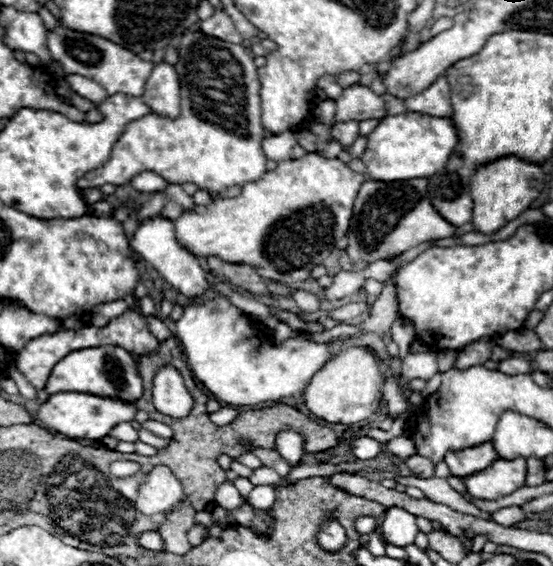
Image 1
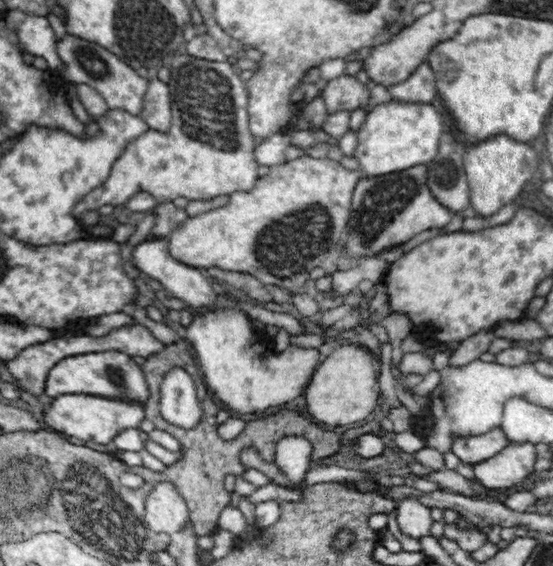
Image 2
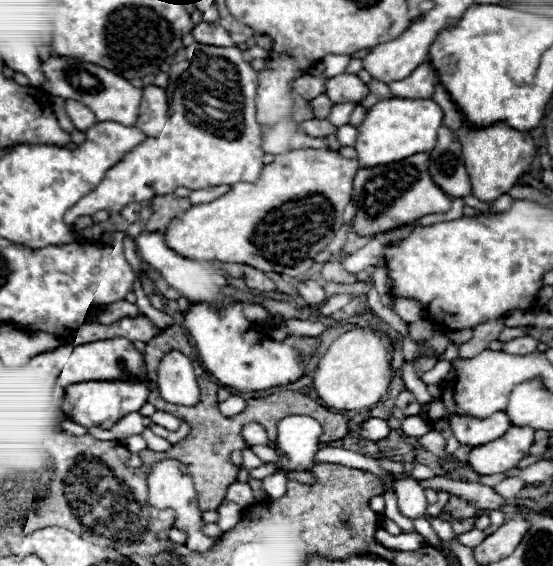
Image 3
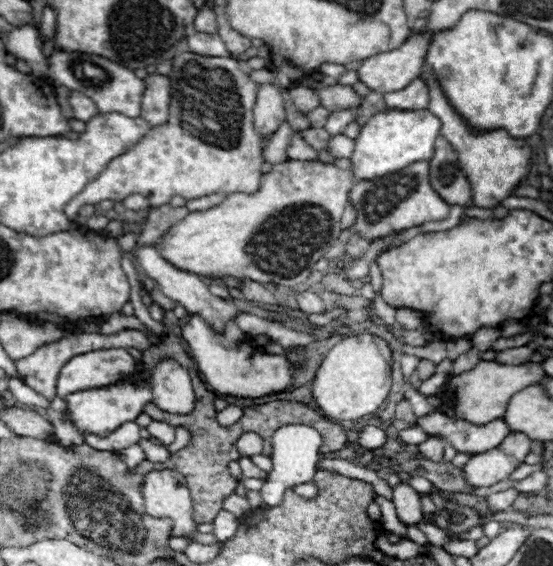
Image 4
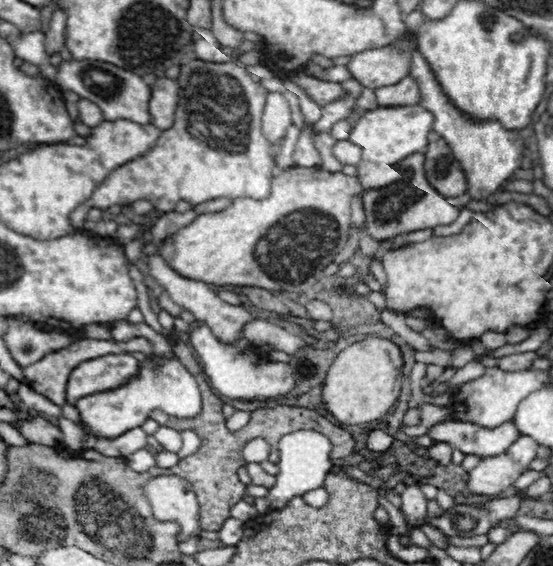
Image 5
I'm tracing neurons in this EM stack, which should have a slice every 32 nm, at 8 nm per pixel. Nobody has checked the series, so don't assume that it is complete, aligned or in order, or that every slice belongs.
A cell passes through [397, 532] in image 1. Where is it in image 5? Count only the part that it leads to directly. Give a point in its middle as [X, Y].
[415, 504]

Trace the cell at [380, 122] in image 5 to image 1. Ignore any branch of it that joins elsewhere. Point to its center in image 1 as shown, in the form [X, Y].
[407, 147]

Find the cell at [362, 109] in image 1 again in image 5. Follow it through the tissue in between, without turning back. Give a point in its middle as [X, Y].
[322, 92]

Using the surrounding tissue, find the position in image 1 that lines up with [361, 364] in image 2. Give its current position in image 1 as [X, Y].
[369, 364]

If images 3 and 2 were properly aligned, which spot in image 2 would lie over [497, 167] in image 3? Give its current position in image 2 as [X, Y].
[499, 176]

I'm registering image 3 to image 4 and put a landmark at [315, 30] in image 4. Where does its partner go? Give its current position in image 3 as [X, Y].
[318, 20]

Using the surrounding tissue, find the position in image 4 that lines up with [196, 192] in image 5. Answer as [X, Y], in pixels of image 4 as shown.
[188, 186]

